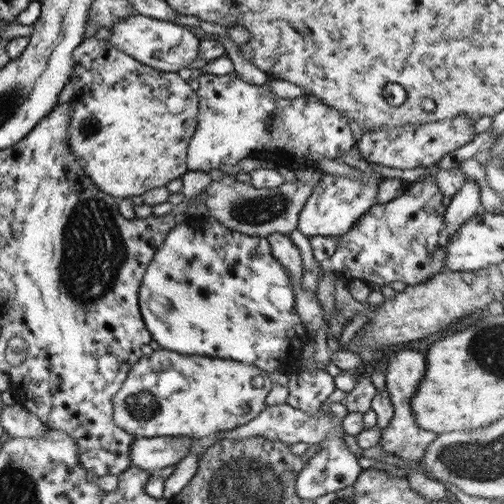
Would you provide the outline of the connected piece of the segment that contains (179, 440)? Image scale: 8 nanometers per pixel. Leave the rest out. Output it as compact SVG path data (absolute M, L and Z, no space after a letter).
M188 437L136 438L131 442L131 453L128 454L130 466L157 473L187 455L191 441Z

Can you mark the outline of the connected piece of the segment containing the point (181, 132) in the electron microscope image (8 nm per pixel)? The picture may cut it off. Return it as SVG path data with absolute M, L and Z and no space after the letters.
M85 38L72 52L72 59L74 65L70 79L75 80L75 87L69 99L67 144L91 182L101 192L118 200L139 196L155 186L165 187L170 181L180 179L187 170L186 150L194 133L199 110L196 91L177 73L145 66L113 48L109 39Z

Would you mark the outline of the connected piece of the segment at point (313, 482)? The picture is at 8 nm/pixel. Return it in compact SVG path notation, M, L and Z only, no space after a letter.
M343 402L333 403L328 407L330 411L329 418L332 419L331 431L323 439L321 450L304 463L294 482L296 495L303 500L314 501L323 494L339 490L344 486L351 486L356 481L357 475L363 470L357 464L355 455L349 452L344 445L342 420L347 413L347 409L343 407Z

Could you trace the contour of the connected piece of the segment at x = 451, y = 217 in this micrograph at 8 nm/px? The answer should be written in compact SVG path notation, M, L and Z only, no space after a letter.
M464 178L463 186L450 199L443 213L444 226L460 226L477 214L481 208L479 185L471 178Z

